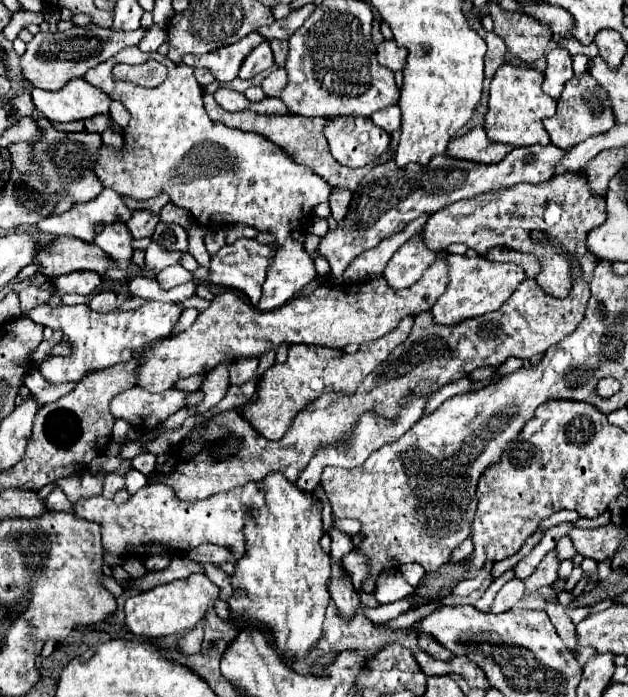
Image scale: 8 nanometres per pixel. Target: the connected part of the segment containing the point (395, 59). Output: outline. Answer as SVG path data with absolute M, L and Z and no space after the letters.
M394 39L390 41L382 41L378 45L378 51L376 51L376 57L378 61L388 67L390 71L402 71L404 65L406 65L406 57L408 57L408 51L404 47L398 47Z

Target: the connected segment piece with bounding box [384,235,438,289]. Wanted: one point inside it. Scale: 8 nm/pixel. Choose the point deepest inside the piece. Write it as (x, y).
(408, 263)

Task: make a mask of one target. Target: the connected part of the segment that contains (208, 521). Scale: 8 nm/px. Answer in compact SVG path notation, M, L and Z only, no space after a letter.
M148 483L130 501L116 505L112 499L106 497L92 497L74 505L76 515L94 521L100 525L104 551L116 555L156 555L156 553L188 553L190 549L212 543L228 549L236 561L246 555L244 545L244 525L250 507L262 507L264 493L258 489L256 483L246 483L242 487L234 487L228 493L218 493L208 499L198 501L182 501L172 487L164 483Z

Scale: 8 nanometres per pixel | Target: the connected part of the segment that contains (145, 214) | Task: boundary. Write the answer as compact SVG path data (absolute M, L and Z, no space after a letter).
M134 211L132 219L126 223L126 227L134 239L142 239L142 237L154 235L154 227L158 225L158 221L160 221L160 217L152 215L150 211Z

